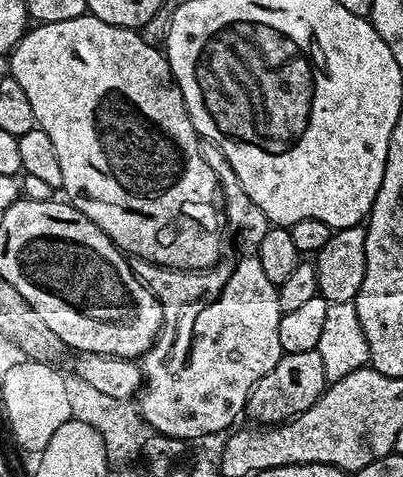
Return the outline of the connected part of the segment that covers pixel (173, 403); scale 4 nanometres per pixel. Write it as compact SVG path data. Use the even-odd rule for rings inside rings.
M200 139L199 148L201 157L215 174L225 219L231 222L233 230L239 231L237 245L246 252L241 255L243 263L236 264L239 266L238 274L233 274L236 281L233 288L228 288L228 292L223 295L222 303L208 308L207 313L195 321L195 325L193 321L174 321L180 328L169 344L172 352L169 365L171 377L153 377L137 399L140 414L155 433L184 441L218 431L226 432L232 426L230 423L246 412L247 398L257 381L261 381L261 377L265 377L265 373L269 373L269 369L273 369L273 365L277 365L284 354L281 337L277 337L277 325L284 311L275 296L276 284L271 283L265 273L261 273L259 259L251 259L248 253L251 249L259 249L259 242L261 237L265 237L269 220L265 213L261 213L259 206L253 205L249 193L245 193L237 173L233 173L233 165L225 161L225 153L221 153L221 149L217 149L217 145L208 139ZM193 327L195 339L191 337ZM186 328L189 328L189 337L185 337ZM181 353L189 353L193 357L177 357Z

